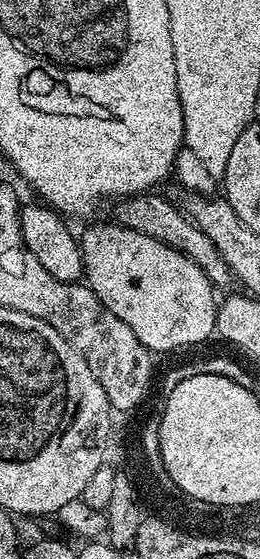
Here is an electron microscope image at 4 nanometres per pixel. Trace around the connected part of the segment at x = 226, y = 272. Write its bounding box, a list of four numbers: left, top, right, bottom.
[114,193,233,289]

